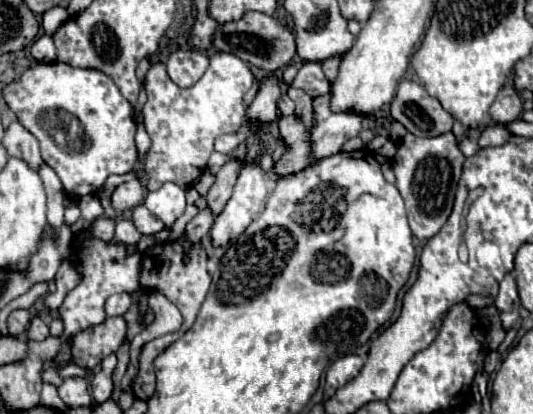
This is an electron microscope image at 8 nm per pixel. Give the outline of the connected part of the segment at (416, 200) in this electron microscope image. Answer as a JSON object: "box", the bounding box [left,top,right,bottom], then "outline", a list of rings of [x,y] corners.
{"box":[393,132,465,240],"outline":[[[407,132],[405,138],[399,142],[397,154],[393,158],[393,172],[397,176],[395,186],[405,202],[411,230],[419,240],[435,236],[441,230],[441,226],[447,222],[453,210],[455,190],[463,162],[465,156],[459,150],[453,132],[435,138],[419,138]]]}

